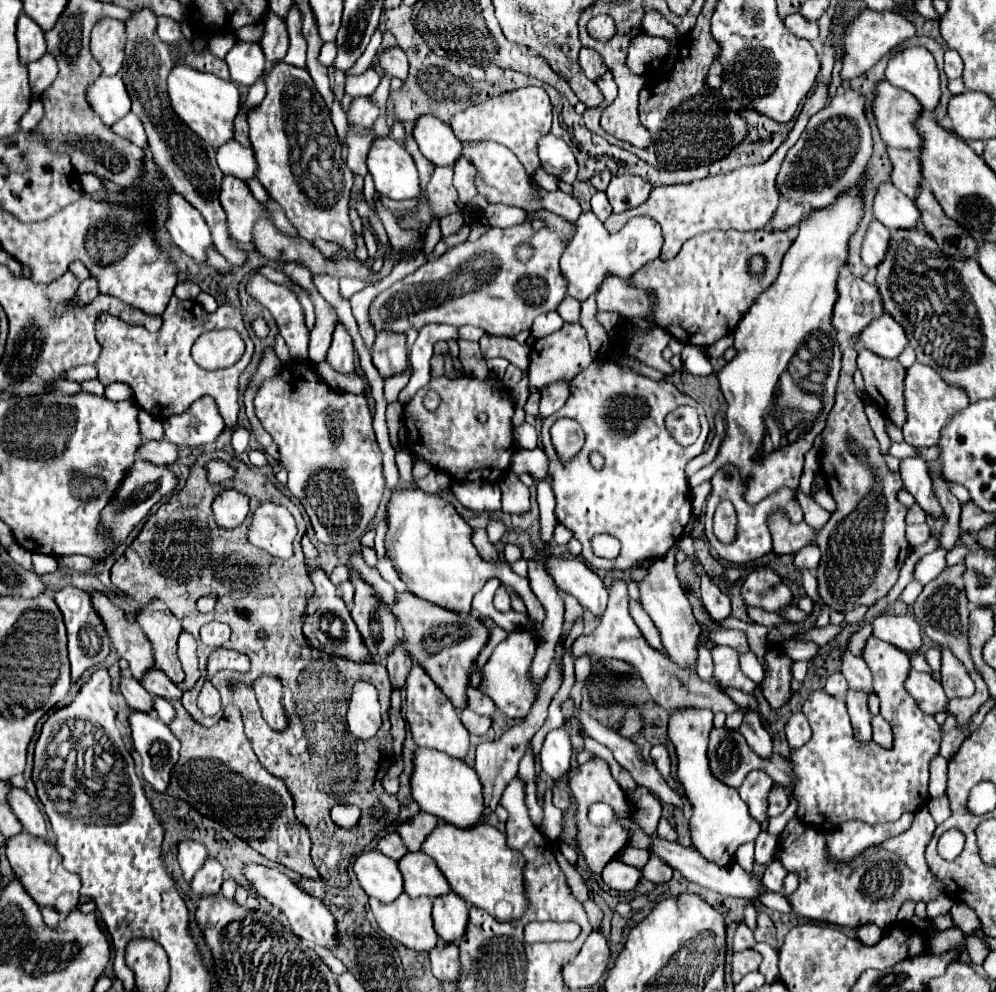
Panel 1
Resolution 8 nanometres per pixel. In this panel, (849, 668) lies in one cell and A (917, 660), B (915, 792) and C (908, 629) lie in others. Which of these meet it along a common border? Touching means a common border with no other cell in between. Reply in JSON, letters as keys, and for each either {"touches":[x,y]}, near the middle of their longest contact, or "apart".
{"A":"apart","B":{"touches":[871,674]},"C":"apart"}

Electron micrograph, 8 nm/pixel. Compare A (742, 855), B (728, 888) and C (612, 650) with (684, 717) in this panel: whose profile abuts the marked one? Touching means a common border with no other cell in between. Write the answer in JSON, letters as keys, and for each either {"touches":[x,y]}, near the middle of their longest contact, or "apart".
{"A":{"touches":[741,844]},"B":{"touches":[710,860]},"C":{"touches":[693,708]}}

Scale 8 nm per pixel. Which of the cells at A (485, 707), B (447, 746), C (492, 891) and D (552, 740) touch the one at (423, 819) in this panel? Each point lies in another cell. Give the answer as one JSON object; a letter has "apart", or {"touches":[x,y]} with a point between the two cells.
{"A":"apart","B":"apart","C":{"touches":[429,835]},"D":"apart"}

